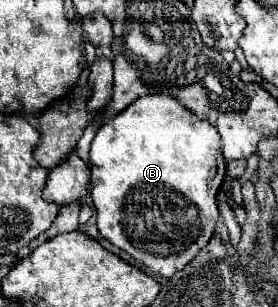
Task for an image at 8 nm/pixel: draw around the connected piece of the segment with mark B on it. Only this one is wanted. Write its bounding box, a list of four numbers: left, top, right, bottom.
[90,95,226,277]

